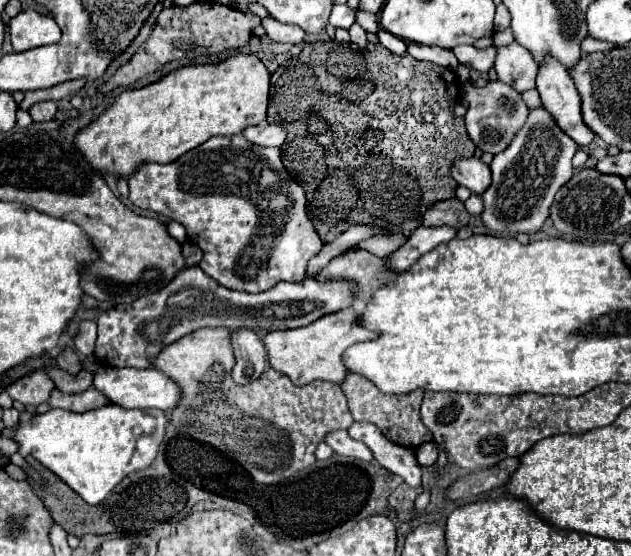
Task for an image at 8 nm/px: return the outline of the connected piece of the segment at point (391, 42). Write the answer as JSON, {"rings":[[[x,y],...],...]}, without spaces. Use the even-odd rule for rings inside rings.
{"rings":[[[378,30],[378,40],[380,40],[382,46],[386,46],[394,54],[404,54],[406,52],[406,42],[402,38],[386,32],[386,30]]]}

